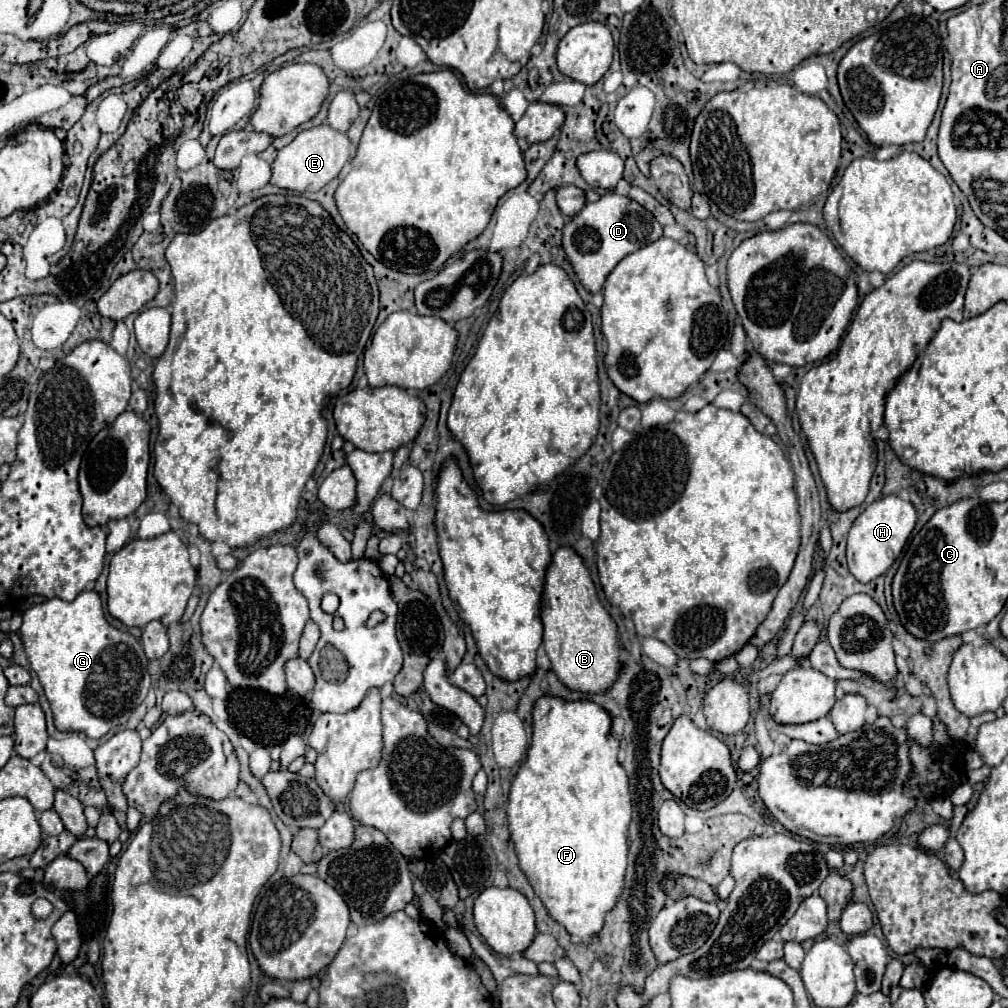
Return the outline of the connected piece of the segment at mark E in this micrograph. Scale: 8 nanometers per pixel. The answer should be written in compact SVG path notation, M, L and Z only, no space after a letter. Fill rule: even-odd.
M318 125L312 129L300 131L290 145L286 145L284 149L278 151L278 155L272 163L270 183L280 189L288 189L288 191L296 191L296 193L320 191L342 171L344 163L352 159L356 149L357 147L344 133L340 133L328 125Z

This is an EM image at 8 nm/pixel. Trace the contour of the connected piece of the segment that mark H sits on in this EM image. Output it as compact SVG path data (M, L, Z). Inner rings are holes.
M884 495L884 497L876 499L854 521L854 525L848 533L846 553L848 553L850 573L860 583L868 583L868 581L884 575L890 569L890 565L894 563L894 559L900 555L914 525L916 525L916 509L908 499L898 497L898 495Z

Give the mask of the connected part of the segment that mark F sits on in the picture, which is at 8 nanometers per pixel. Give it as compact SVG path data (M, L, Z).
M540 697L534 705L534 735L532 743L526 755L526 763L520 765L512 787L510 787L510 797L508 797L508 829L510 837L516 847L518 855L518 865L522 873L526 875L528 883L532 885L534 893L542 899L548 915L558 921L568 933L572 943L590 943L600 929L604 927L604 917L616 907L616 901L620 893L624 891L624 873L626 873L626 855L628 855L628 825L632 819L632 799L630 799L630 789L628 789L628 775L624 767L618 763L618 739L610 735L610 715L596 703L592 701L564 701L564 699L554 699L554 697Z

